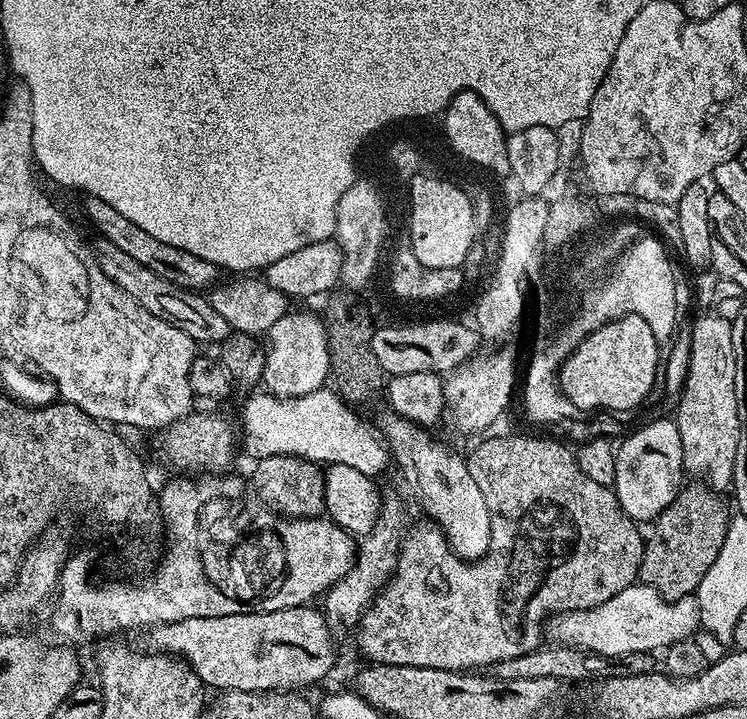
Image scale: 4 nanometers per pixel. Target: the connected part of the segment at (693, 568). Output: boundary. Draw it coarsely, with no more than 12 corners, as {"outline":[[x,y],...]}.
{"outline":[[677,491],[639,579],[695,593],[730,523],[715,491]]}

